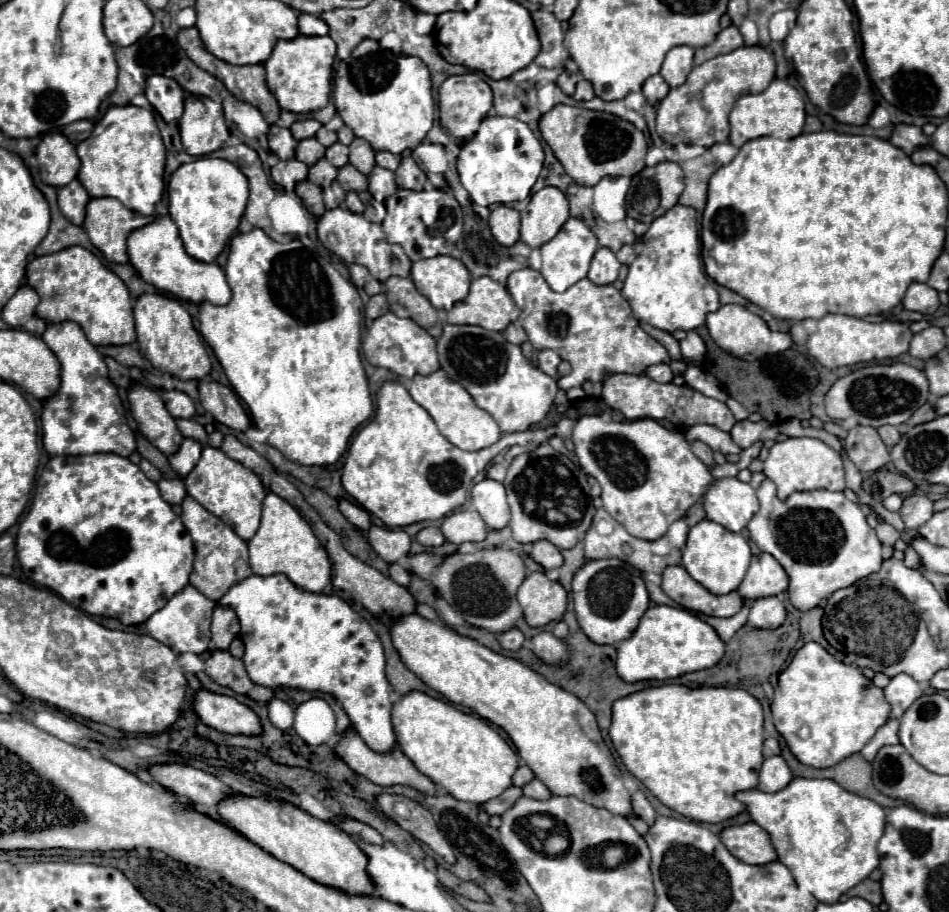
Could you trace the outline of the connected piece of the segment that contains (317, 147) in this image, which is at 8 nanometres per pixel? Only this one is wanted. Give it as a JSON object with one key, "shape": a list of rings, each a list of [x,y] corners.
{"shape":[[[314,137],[302,139],[296,147],[296,159],[306,165],[314,165],[318,159],[324,157],[324,153],[326,153],[326,147],[322,147]]]}

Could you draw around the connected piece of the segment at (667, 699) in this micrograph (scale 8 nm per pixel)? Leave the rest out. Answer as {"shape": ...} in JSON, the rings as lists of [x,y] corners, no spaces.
{"shape":[[[660,685],[632,693],[614,703],[610,739],[626,769],[636,775],[666,807],[692,821],[720,823],[746,809],[746,805],[736,799],[736,793],[756,789],[758,785],[758,771],[764,761],[764,715],[760,701],[744,689],[690,689],[684,685]]]}

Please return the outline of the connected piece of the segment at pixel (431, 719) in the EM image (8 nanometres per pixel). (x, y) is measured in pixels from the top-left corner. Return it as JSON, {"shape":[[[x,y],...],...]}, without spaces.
{"shape":[[[412,691],[394,705],[392,723],[396,739],[402,743],[402,751],[406,751],[410,761],[456,799],[482,805],[512,785],[518,755],[484,719],[462,713],[450,703],[422,691]]]}

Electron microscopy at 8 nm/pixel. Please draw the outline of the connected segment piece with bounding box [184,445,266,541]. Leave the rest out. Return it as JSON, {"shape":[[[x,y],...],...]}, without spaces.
{"shape":[[[204,447],[202,457],[198,465],[190,471],[190,475],[184,479],[188,487],[188,495],[194,497],[202,507],[206,507],[210,513],[218,515],[226,525],[230,525],[244,541],[252,539],[260,525],[260,511],[262,501],[266,497],[266,487],[262,487],[262,481],[254,471],[242,467],[238,461],[230,459],[222,449]]]}

